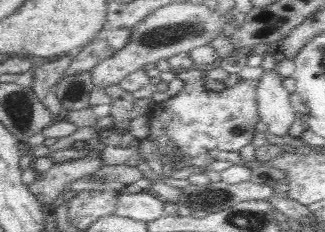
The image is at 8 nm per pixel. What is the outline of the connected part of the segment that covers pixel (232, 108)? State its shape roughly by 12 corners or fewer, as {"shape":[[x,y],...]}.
{"shape":[[202,69],[150,112],[149,141],[181,166],[240,153],[261,121],[257,80],[205,90]]}

